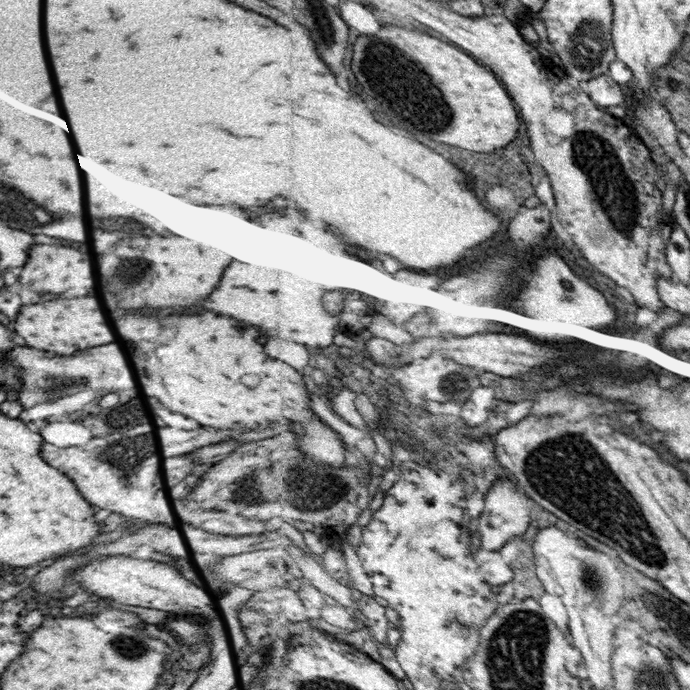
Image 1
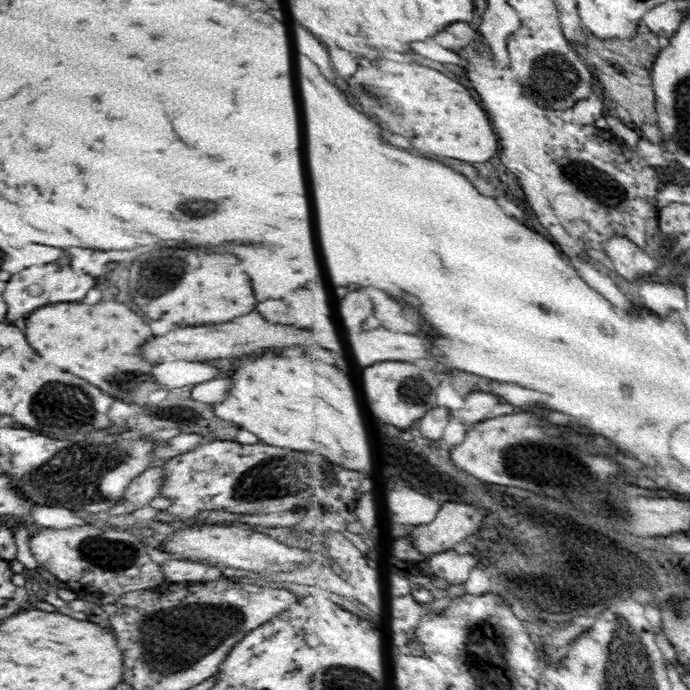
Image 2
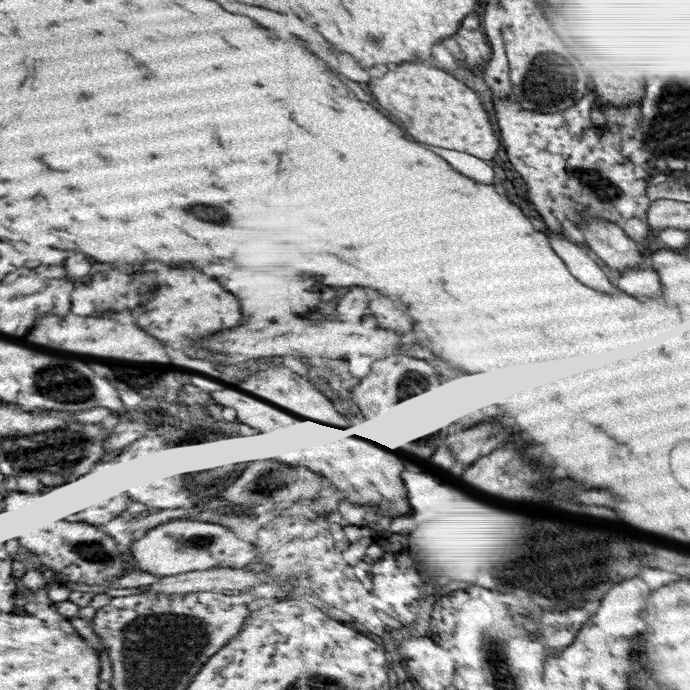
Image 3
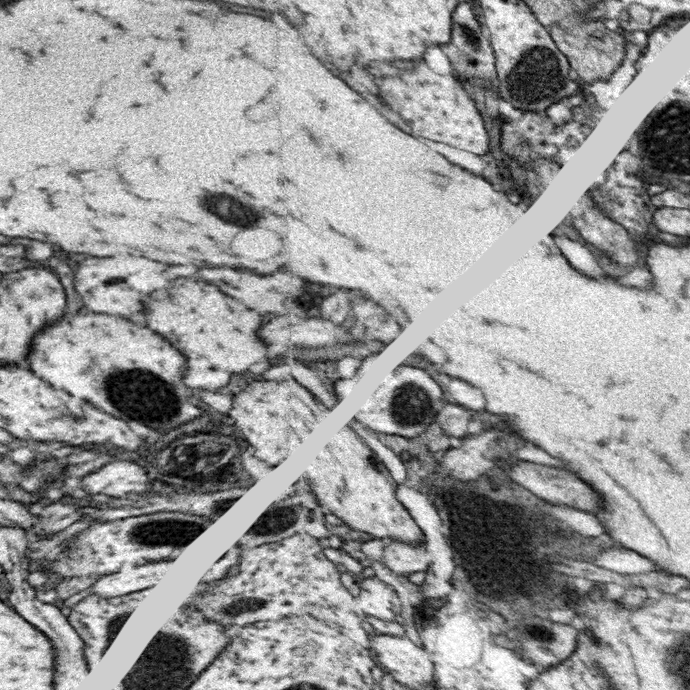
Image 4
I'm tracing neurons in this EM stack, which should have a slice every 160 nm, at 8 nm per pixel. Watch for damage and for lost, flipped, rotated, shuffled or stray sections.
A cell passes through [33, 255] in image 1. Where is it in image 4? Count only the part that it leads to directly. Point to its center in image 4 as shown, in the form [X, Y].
[24, 301]

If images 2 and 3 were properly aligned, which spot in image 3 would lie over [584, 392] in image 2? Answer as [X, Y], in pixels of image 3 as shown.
[594, 412]

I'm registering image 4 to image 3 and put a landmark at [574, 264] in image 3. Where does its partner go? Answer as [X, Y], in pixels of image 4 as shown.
[589, 274]

